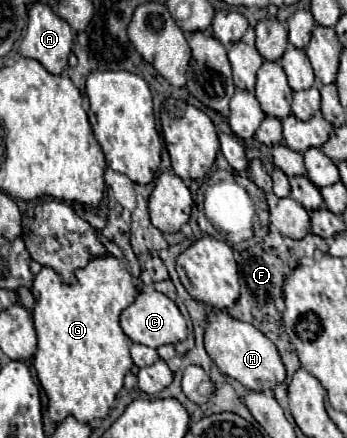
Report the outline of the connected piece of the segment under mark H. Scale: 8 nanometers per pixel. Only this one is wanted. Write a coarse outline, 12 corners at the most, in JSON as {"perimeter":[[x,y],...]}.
{"perimeter":[[225,309],[207,313],[205,351],[249,391],[285,379],[275,343]]}

